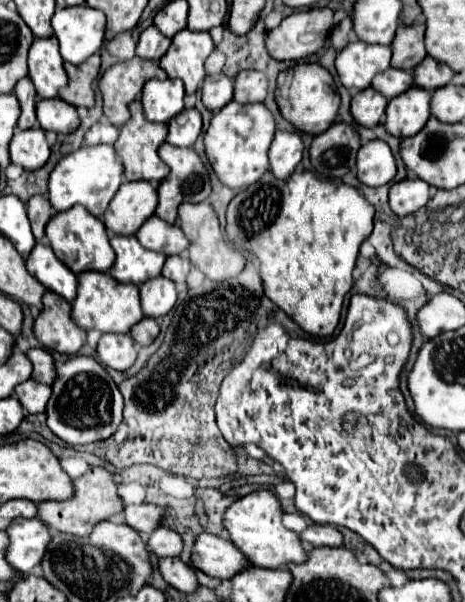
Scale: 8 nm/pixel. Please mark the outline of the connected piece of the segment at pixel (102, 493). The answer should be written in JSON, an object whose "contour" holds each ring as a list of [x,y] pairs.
{"contour":[[[93,467],[75,483],[75,497],[67,501],[45,501],[39,503],[39,517],[51,527],[61,533],[71,533],[77,537],[85,537],[93,531],[93,527],[117,513],[123,511],[123,499],[117,493],[117,479],[103,467]]]}

